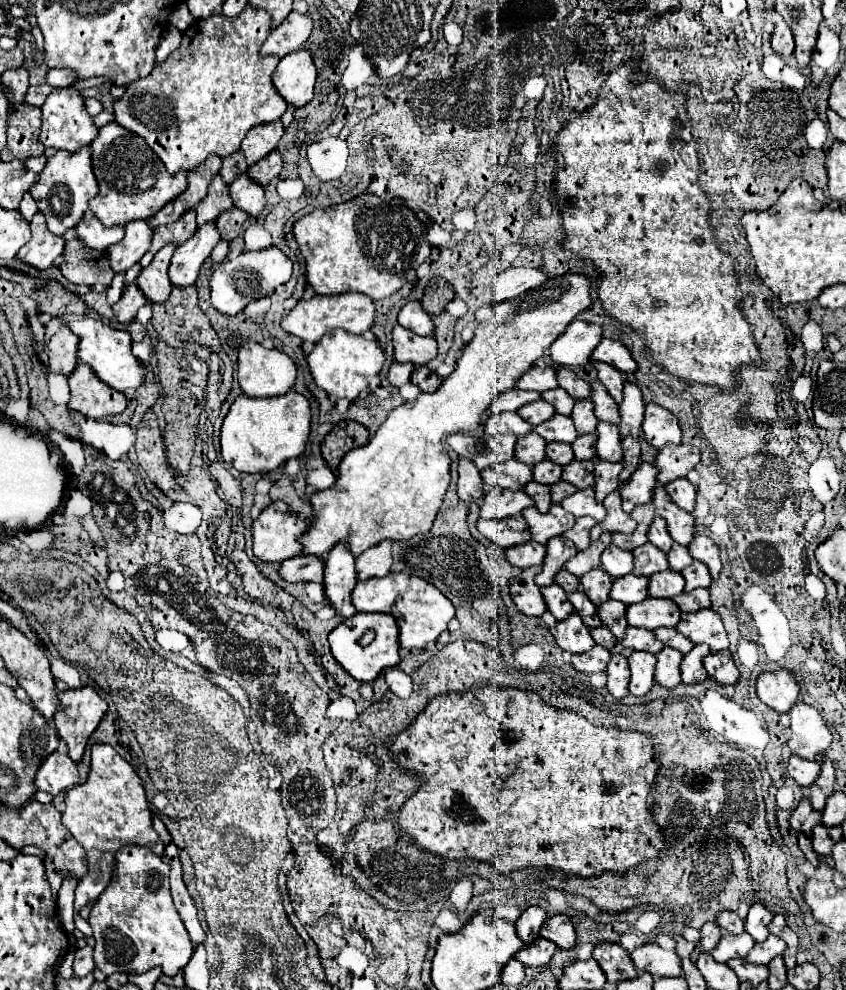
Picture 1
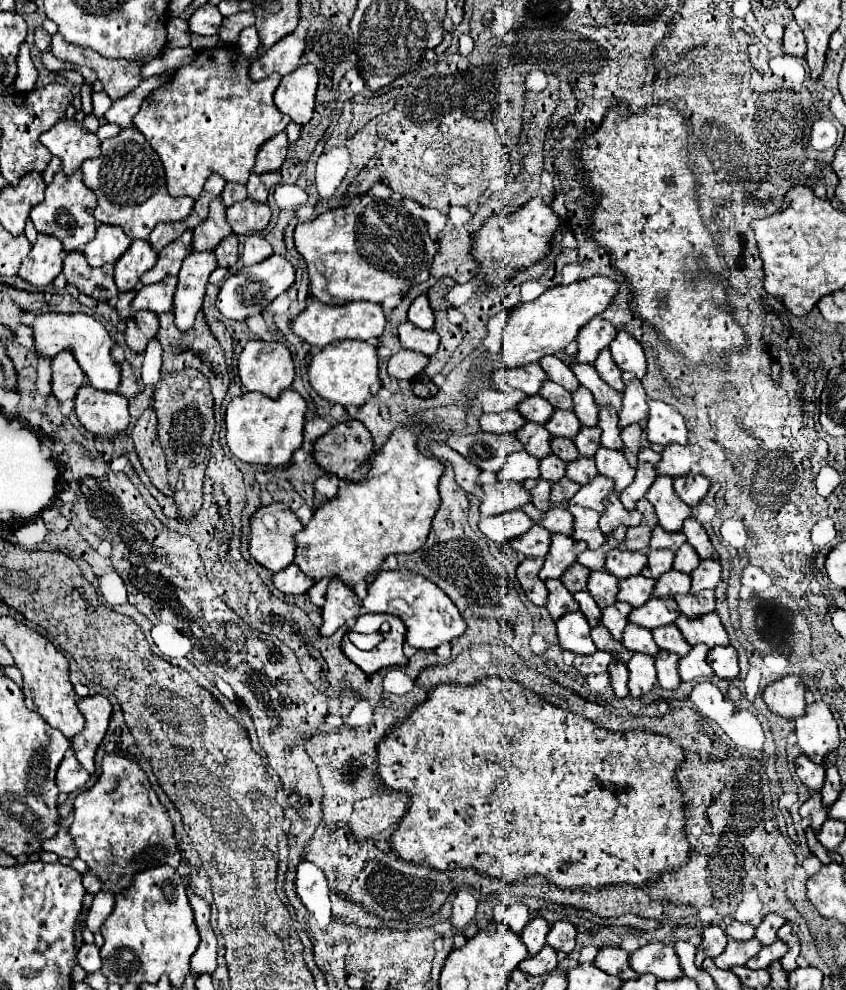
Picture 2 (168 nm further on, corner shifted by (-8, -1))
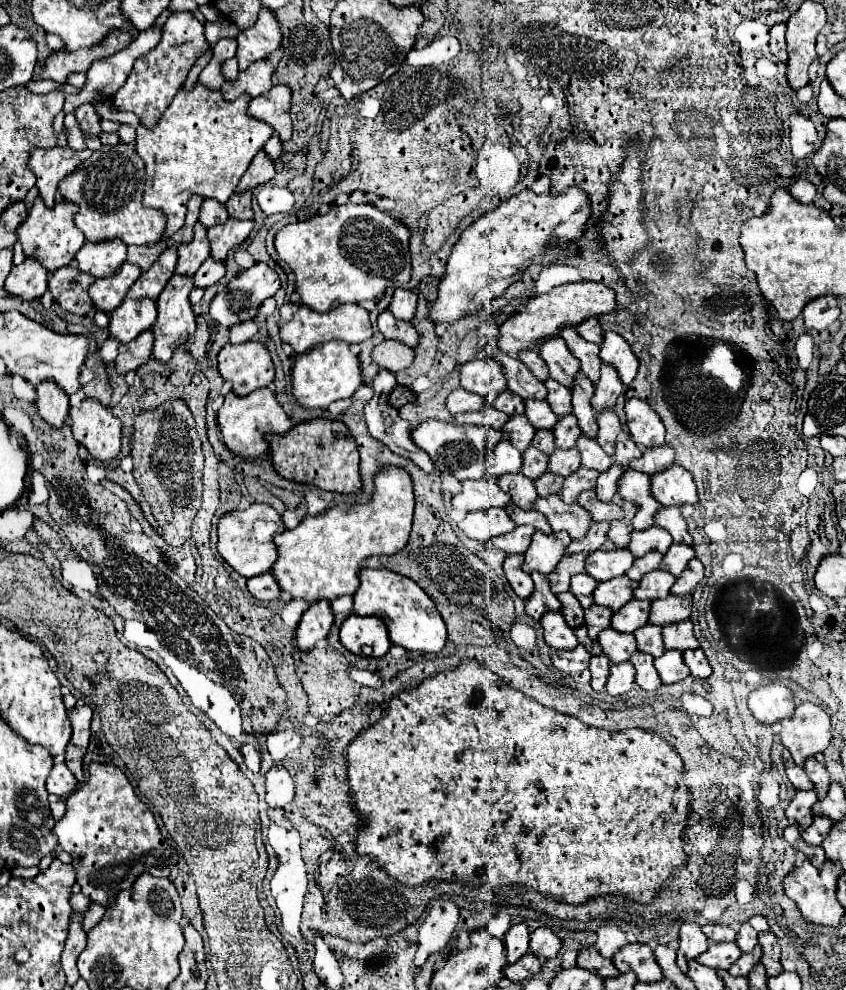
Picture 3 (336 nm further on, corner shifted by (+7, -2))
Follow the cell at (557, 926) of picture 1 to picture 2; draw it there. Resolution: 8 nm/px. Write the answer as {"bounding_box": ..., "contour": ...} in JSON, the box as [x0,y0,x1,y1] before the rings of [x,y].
{"bounding_box":[547,921,577,953],"contour":[[[557,921],[555,925],[551,925],[551,931],[547,933],[547,945],[551,945],[555,951],[571,953],[575,949],[575,937],[577,931],[571,923]]]}

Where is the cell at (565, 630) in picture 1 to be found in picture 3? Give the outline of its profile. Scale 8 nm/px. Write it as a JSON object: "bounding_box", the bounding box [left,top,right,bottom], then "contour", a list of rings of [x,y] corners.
{"bounding_box":[542,612,578,650],"contour":[[[548,612],[542,620],[542,630],[544,630],[544,640],[550,648],[554,650],[572,650],[578,646],[578,640],[572,632],[572,628],[568,628],[562,612]]]}

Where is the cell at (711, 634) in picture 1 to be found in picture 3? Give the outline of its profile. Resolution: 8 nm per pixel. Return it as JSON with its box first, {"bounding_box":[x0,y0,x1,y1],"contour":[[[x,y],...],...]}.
{"bounding_box":[662,620,700,650],"contour":[[[682,620],[680,624],[668,624],[662,628],[664,634],[664,646],[668,650],[690,650],[690,648],[700,648],[698,638],[694,636],[694,622]]]}

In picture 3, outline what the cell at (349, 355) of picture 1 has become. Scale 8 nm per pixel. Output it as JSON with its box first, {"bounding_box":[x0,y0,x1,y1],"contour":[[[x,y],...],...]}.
{"bounding_box":[292,342,360,408],"contour":[[[324,342],[296,356],[296,364],[292,368],[292,394],[306,408],[328,408],[328,404],[334,400],[352,398],[360,384],[360,360],[350,352],[350,346],[346,342]]]}

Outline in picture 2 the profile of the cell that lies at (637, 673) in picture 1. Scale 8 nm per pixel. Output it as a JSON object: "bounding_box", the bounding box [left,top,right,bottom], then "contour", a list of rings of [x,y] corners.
{"bounding_box":[629,653,657,697],"contour":[[[635,653],[629,663],[629,695],[631,697],[643,697],[645,693],[649,693],[653,689],[653,685],[657,683],[657,675],[655,675],[655,659],[651,655],[639,655]]]}

